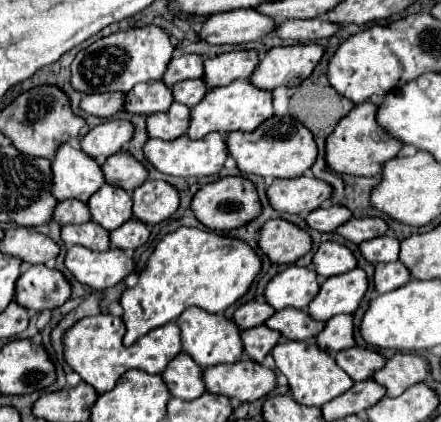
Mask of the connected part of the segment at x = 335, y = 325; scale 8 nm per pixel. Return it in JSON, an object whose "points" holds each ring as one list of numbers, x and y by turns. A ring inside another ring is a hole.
{"points":[[338,314,324,322,324,330,316,336,316,344,320,350,336,354,338,350,350,348,354,344,354,324,350,314]]}

